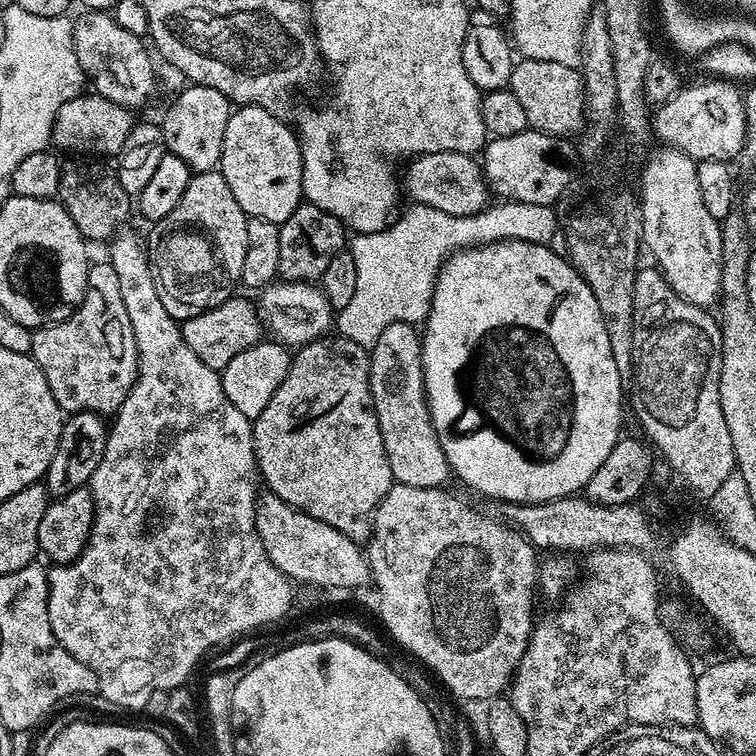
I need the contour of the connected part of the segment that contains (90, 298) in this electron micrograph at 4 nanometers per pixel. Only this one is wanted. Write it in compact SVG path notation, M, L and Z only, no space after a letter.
M93 263L89 267L84 301L70 314L70 318L35 329L32 333L30 355L32 361L42 370L50 386L50 394L54 394L54 402L58 402L58 406L63 408L65 413L96 412L105 418L115 417L122 402L126 402L130 390L136 385L138 350L134 342L134 330L130 326L130 314L126 314L126 305L122 302L118 274L114 274L112 264Z

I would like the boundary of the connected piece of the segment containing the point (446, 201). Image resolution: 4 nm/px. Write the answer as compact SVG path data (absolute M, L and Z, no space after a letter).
M431 152L409 159L407 164L408 169L402 172L402 188L411 203L434 206L434 210L459 216L473 216L489 207L490 185L481 161L475 155L467 152Z

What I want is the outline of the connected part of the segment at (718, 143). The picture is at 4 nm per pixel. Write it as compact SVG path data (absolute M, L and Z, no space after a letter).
M721 78L708 80L705 84L681 87L669 100L665 100L654 112L654 132L667 147L677 148L691 160L731 161L739 157L744 148L746 134L746 110L741 89L730 86Z

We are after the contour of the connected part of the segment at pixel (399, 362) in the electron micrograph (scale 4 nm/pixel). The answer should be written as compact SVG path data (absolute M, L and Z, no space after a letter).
M406 322L386 326L370 349L366 387L372 395L372 409L382 430L382 446L386 446L393 481L406 486L434 488L449 483L450 469L428 413L428 399L424 396L421 339L421 333Z

